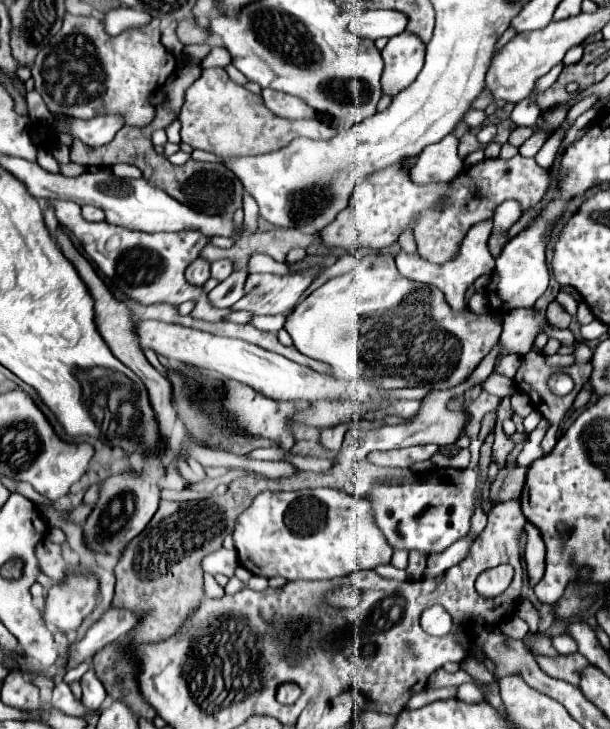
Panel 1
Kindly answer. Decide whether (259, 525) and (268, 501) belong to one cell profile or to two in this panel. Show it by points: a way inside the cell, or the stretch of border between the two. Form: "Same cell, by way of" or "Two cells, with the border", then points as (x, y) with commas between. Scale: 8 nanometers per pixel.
Same cell, by way of (265, 513)

